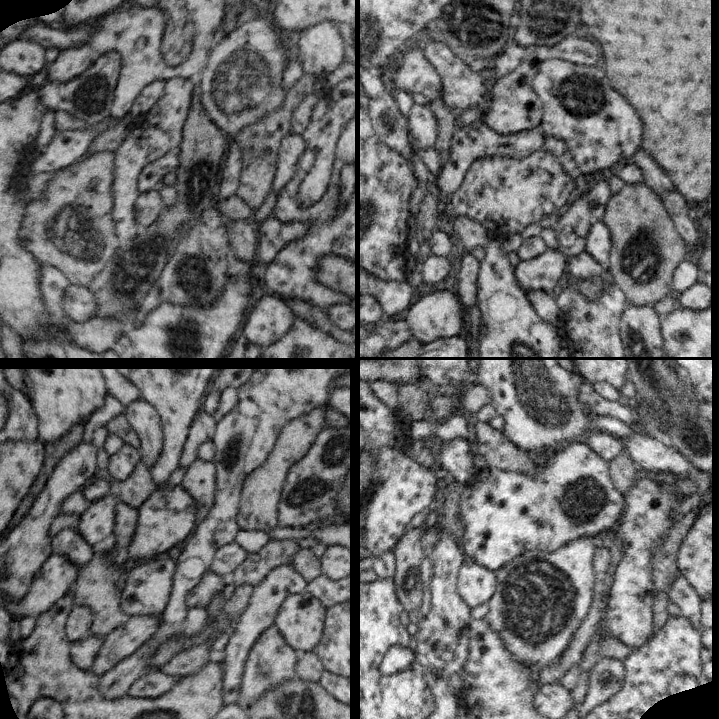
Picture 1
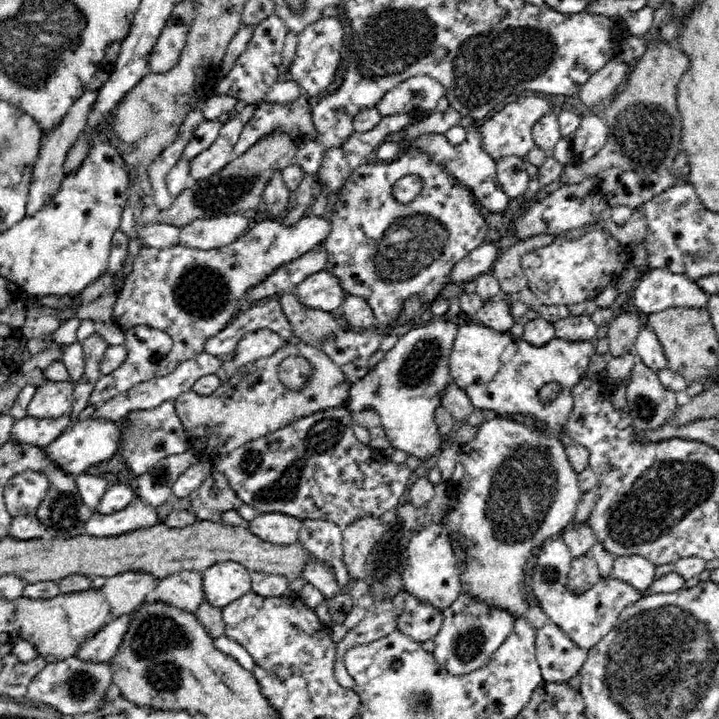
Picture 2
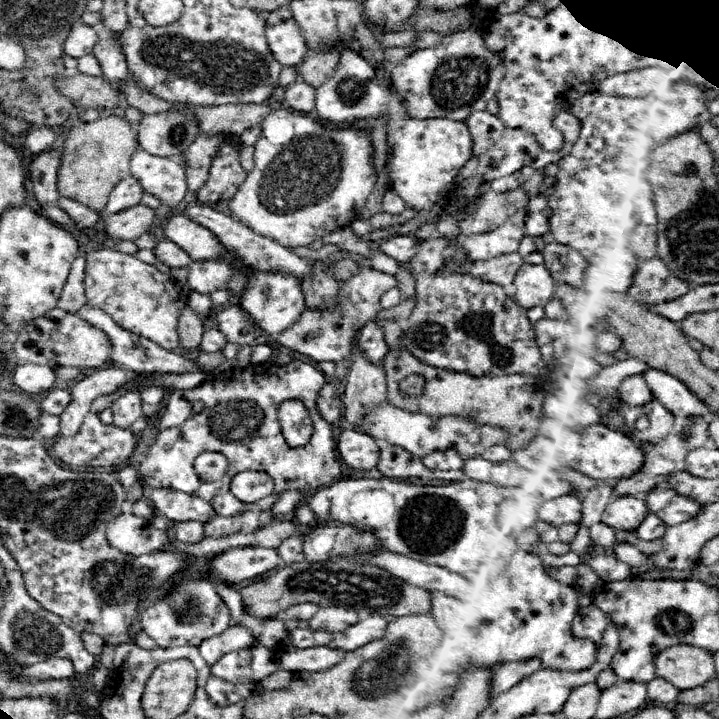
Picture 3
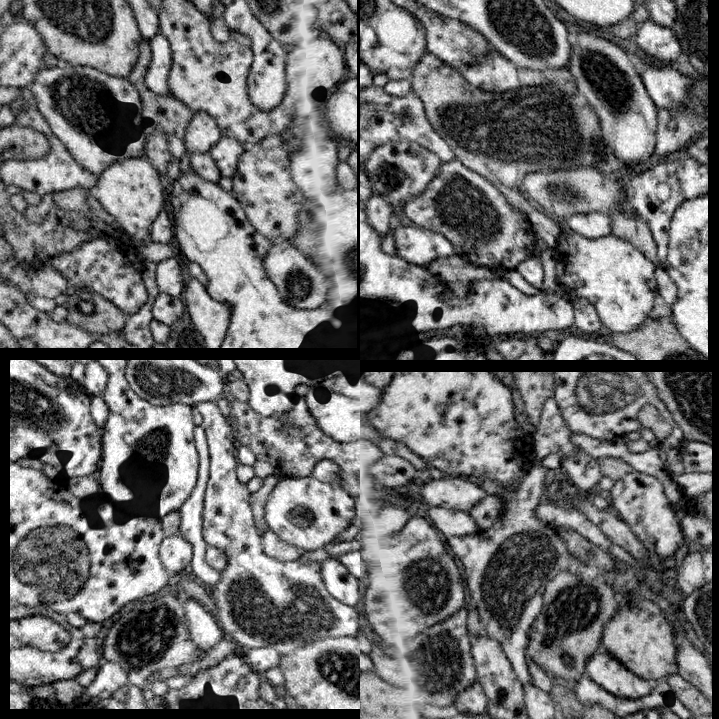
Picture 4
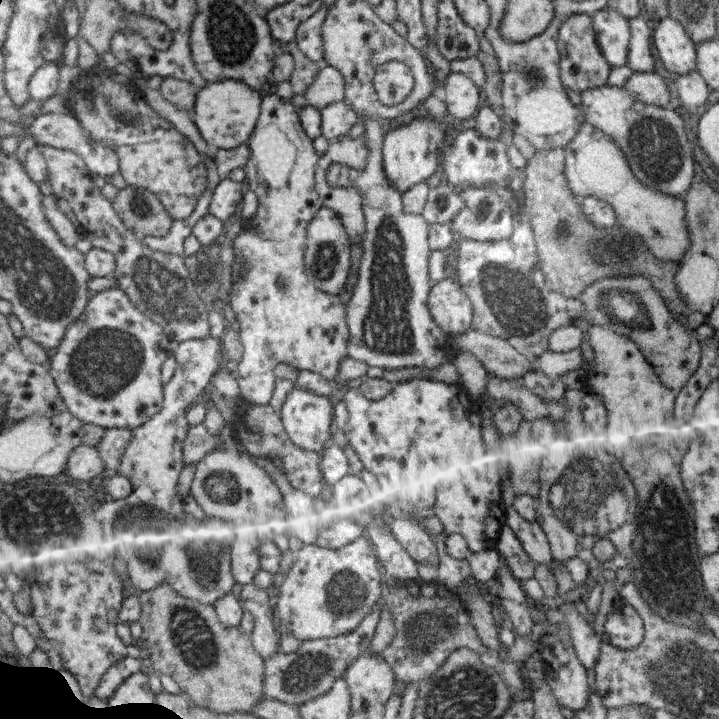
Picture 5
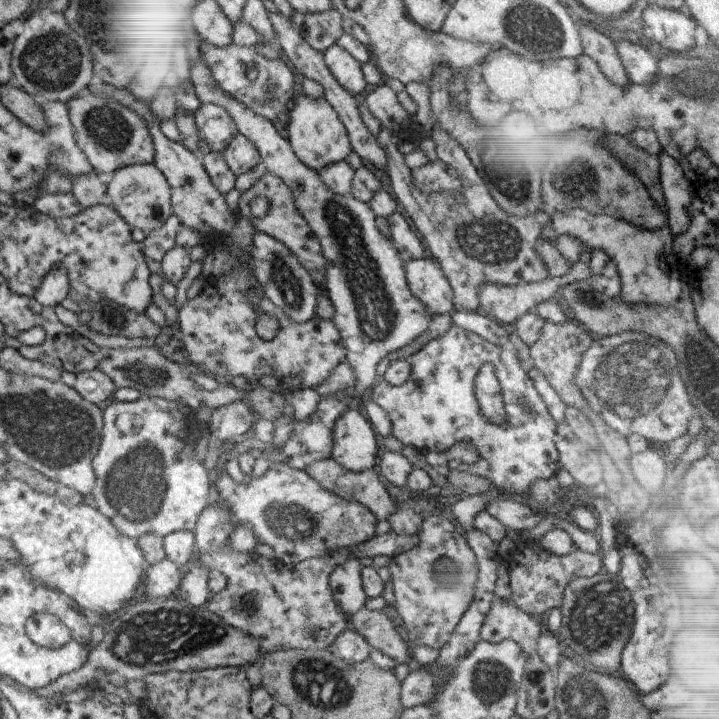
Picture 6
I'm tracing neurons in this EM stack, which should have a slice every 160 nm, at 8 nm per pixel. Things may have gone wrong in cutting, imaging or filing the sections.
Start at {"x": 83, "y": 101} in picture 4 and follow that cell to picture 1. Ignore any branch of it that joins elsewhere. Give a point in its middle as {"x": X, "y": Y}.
{"x": 271, "y": 660}

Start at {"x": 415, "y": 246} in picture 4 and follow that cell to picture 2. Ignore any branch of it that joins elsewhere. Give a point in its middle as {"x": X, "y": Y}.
{"x": 323, "y": 290}

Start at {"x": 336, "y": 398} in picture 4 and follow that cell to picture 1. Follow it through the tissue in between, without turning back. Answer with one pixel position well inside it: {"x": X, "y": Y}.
{"x": 440, "y": 314}

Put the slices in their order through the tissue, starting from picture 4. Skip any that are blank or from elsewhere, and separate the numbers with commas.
4, 5, 6, 1, 3, 2

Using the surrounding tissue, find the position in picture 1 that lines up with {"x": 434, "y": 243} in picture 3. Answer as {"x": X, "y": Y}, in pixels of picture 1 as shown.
{"x": 420, "y": 484}

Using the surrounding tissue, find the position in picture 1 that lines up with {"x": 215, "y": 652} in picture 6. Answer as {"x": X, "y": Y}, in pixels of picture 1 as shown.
{"x": 666, "y": 366}

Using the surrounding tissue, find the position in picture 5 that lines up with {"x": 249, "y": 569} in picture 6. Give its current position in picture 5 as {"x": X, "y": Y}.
{"x": 159, "y": 498}

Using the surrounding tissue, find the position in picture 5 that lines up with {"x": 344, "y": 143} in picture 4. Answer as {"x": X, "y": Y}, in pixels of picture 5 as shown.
{"x": 432, "y": 180}

